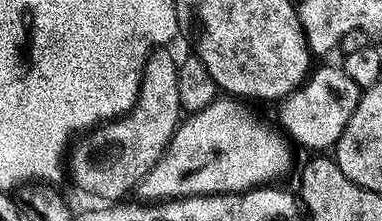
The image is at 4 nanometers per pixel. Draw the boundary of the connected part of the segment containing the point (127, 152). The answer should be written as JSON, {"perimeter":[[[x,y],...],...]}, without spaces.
{"perimeter":[[[156,49],[145,61],[143,76],[139,82],[139,96],[129,110],[117,119],[110,120],[86,132],[69,151],[69,167],[75,183],[83,191],[96,195],[99,201],[119,201],[136,190],[145,173],[154,171],[163,150],[169,145],[176,127],[181,122],[181,108],[178,101],[178,69],[180,64],[170,55],[170,50]]]}

